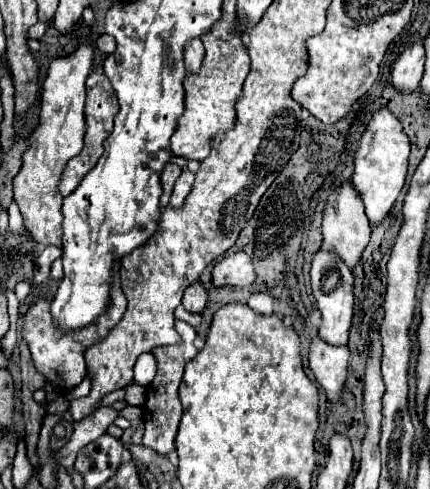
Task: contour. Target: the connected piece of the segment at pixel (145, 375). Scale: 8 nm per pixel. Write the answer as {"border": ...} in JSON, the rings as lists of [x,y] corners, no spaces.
{"border":[[[151,353],[140,355],[134,366],[133,383],[147,387],[151,384],[157,371],[157,362]]]}

